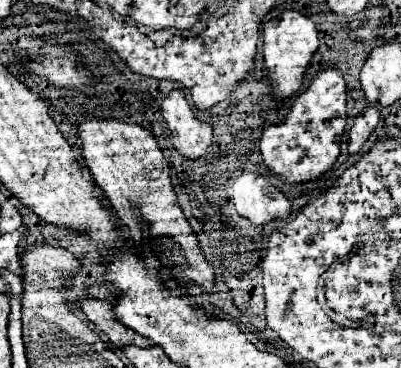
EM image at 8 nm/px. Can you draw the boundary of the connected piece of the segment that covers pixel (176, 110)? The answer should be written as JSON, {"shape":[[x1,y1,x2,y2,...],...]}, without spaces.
{"shape":[[171,90,165,96,161,110,167,120,173,146,189,160,201,158,209,146,209,122,195,118,183,90]]}

